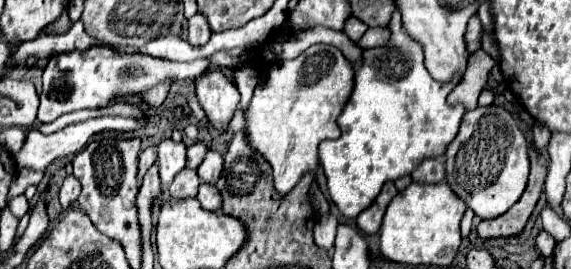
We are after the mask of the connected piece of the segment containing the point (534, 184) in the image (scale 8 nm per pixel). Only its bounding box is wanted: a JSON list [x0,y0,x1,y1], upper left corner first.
[477,149,547,241]

